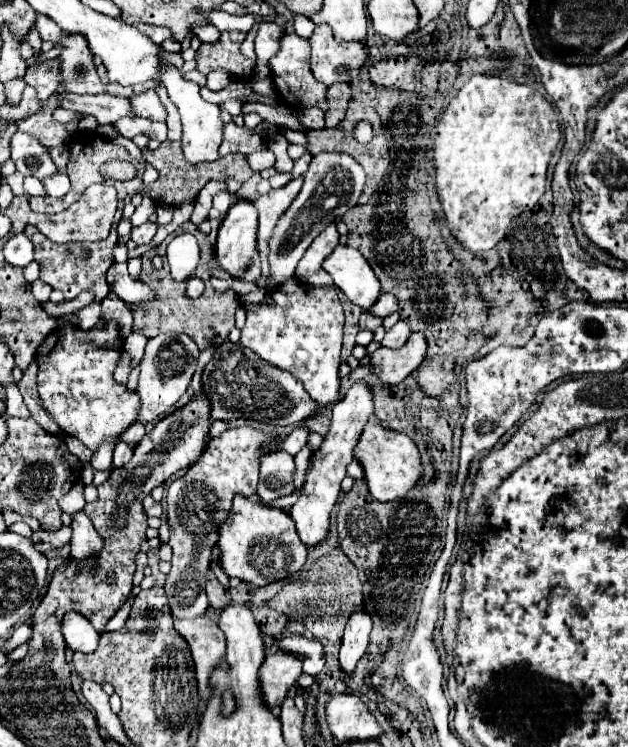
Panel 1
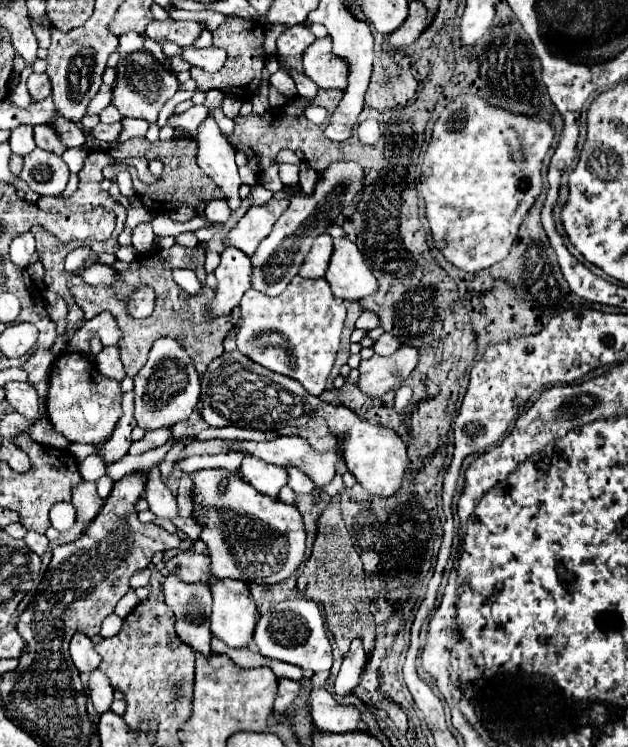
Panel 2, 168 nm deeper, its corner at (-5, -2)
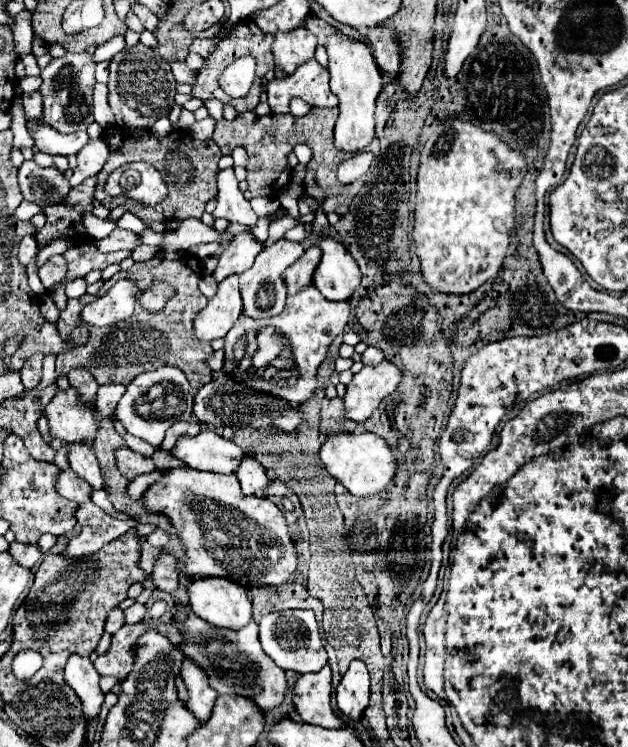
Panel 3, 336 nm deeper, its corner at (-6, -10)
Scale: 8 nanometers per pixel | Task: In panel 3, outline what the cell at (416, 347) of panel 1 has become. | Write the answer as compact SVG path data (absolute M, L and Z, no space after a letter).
M382 361L376 367L364 367L346 387L346 417L354 421L366 421L380 401L396 391L400 381L402 371L390 361Z

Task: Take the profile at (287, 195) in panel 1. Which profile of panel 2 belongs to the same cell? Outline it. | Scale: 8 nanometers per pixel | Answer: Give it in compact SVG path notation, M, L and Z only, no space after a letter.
M271 199L267 205L249 207L241 221L227 233L225 247L237 247L247 257L251 257L257 245L271 233L271 227L279 215L289 207L289 199Z

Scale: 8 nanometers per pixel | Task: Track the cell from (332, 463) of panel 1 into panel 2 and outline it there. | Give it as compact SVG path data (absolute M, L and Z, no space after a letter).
M277 437L273 441L263 441L263 443L239 441L233 443L231 449L239 453L255 455L265 463L273 463L281 467L285 465L299 467L311 477L311 481L317 487L331 483L331 479L337 473L337 465L343 461L341 451L317 453L307 445L307 441L303 441L303 437Z

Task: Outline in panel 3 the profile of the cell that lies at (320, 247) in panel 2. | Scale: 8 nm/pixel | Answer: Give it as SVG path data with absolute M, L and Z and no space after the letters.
M308 247L304 255L292 267L288 267L288 271L284 271L288 295L296 295L296 291L312 283L312 275L320 263L320 255L322 255L320 247Z

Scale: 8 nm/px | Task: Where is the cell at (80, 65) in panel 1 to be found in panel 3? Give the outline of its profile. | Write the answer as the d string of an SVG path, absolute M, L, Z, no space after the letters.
M88 51L82 53L66 53L62 59L54 59L46 69L42 69L42 87L40 93L44 97L44 115L42 119L62 133L86 131L86 127L94 121L92 115L92 93L94 93L94 77L96 61Z

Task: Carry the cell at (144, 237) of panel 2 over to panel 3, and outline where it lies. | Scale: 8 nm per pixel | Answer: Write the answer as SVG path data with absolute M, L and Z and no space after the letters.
M114 229L108 237L104 237L104 239L100 239L100 241L96 239L94 243L98 245L100 251L106 251L106 253L110 253L110 251L118 251L118 249L134 251L136 247L142 245L142 237L140 237L138 233L134 233L134 231Z

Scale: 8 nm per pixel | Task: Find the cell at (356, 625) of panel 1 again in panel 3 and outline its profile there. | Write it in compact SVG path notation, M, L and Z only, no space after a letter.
M354 659L344 673L338 689L336 689L336 703L338 709L352 721L358 721L368 707L370 697L370 675L366 665L360 659Z

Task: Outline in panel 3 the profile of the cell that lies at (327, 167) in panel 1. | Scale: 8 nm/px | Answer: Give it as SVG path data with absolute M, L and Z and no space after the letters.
M278 239L276 243L264 247L264 251L258 253L252 269L244 271L240 275L240 291L242 291L242 301L244 301L244 313L254 317L254 319L266 319L272 315L278 315L284 309L286 303L286 283L282 279L282 273L300 259L304 253L304 247L296 241L290 239Z

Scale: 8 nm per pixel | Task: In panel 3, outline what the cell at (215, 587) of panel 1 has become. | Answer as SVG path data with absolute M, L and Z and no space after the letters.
M164 553L154 563L154 571L152 571L150 579L162 591L174 593L178 589L178 575L180 575L180 571L182 571L182 561L176 559L170 553Z

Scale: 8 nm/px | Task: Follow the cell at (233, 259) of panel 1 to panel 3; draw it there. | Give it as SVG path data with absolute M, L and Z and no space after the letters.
M238 275L226 277L218 285L218 293L194 319L194 335L204 341L224 337L242 313L242 295Z

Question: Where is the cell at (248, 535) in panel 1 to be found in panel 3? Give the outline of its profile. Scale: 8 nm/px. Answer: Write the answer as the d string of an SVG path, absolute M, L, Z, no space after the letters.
M176 467L168 469L162 477L162 481L150 485L144 493L144 505L150 511L162 511L166 513L176 531L182 537L182 545L188 553L186 565L182 571L186 575L204 579L204 577L224 577L240 583L242 587L276 587L290 579L290 575L296 571L298 565L298 553L294 547L294 541L288 533L288 523L284 517L284 511L270 503L264 497L256 495L244 495L238 483L236 475L222 475L212 471L196 471L192 467Z

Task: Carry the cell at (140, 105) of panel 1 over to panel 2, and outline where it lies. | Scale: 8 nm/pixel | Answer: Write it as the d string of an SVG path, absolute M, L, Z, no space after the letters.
M147 49L135 51L135 55L127 55L127 59L121 59L115 71L117 71L117 79L115 79L111 103L119 109L123 117L137 117L155 123L165 101L173 97L175 91L179 89L177 77L165 65L161 65Z

